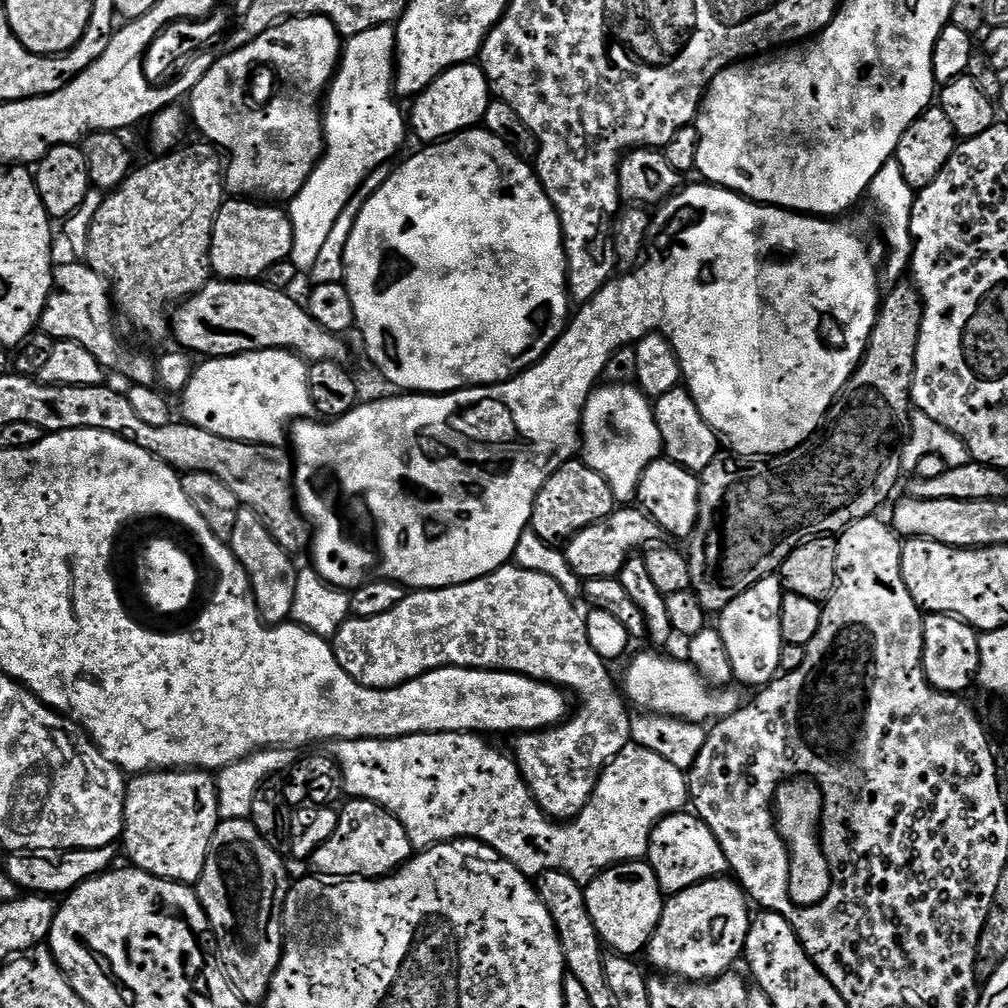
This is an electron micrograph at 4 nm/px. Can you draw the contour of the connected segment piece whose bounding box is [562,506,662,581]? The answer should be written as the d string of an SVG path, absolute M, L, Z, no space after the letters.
M620 506L604 520L586 526L586 530L573 536L571 540L567 541L562 553L570 562L574 574L579 576L581 581L590 578L606 578L607 576L619 577L622 566L629 556L655 545L659 541L656 539L661 539L661 536L658 522L654 522L654 518L650 518L643 508Z

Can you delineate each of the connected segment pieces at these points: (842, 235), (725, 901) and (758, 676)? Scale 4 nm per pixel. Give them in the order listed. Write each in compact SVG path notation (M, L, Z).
M707 182L681 187L680 191L655 209L652 225L648 231L646 255L642 263L624 276L617 275L608 281L594 298L579 309L580 313L569 319L564 333L554 346L532 367L512 380L491 386L469 386L457 392L443 394L392 394L385 400L368 400L357 403L344 416L325 422L320 418L297 420L290 429L291 451L294 453L294 495L296 506L310 525L310 553L316 561L317 574L327 584L341 590L351 590L377 576L381 580L393 580L408 590L445 588L455 584L474 582L515 557L518 538L529 531L532 507L538 498L538 490L562 467L581 451L580 419L593 388L601 383L600 375L619 348L635 345L637 340L652 332L668 337L674 354L680 363L680 374L688 393L694 398L702 418L714 429L716 435L732 443L731 451L737 456L777 456L794 450L820 428L824 416L836 401L836 395L846 386L848 379L859 366L868 339L876 325L882 303L882 288L876 277L876 264L864 245L864 240L846 225L832 218L809 216L803 212L790 212L786 208L773 208L748 200L739 192L717 188Z
M715 878L706 879L698 884L690 886L686 890L682 890L676 895L669 895L664 902L664 909L662 910L662 918L658 922L658 926L654 930L652 935L652 940L649 942L646 949L646 957L650 963L656 967L655 971L660 974L667 974L672 978L679 978L684 982L703 982L705 980L716 980L719 976L725 975L729 971L728 968L737 959L738 961L743 957L744 947L746 946L746 938L748 937L748 931L752 925L752 916L750 911L748 912L748 907L750 907L750 901L743 888L740 887L739 883L732 878Z
M773 574L747 588L718 614L718 629L723 645L726 646L734 677L737 681L749 684L752 690L759 690L764 685L771 684L780 672L785 645L780 615L785 595L779 575Z

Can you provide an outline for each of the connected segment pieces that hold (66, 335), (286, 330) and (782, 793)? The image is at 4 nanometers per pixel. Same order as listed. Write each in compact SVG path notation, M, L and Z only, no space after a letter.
M71 263L55 265L52 293L44 307L39 327L55 341L73 340L86 346L86 350L90 350L90 354L94 354L100 364L109 369L117 368L128 382L147 388L153 387L157 383L156 360L144 352L131 352L130 349L124 348L119 334L116 333L116 320L112 317L114 297L108 281L89 268L87 263Z
M209 279L204 289L195 292L175 309L170 332L181 349L200 358L237 356L243 352L285 348L309 362L318 360L347 361L348 348L341 337L322 330L318 322L287 291L273 288L267 282L251 280Z
M789 777L776 788L773 800L776 827L788 847L788 896L796 905L811 908L820 904L832 884L832 871L826 862L818 829L823 812L823 796L816 781L808 777Z

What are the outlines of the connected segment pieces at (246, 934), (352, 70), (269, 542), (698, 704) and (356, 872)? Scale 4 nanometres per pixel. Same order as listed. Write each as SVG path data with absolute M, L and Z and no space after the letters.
M251 819L221 820L206 854L206 866L202 878L194 885L196 897L202 910L208 916L208 927L212 930L214 943L218 949L220 967L224 976L232 984L232 989L244 999L245 1005L263 1005L270 982L280 965L284 953L284 899L290 887L285 857L280 855L259 833Z
M393 25L374 26L357 36L347 37L340 53L340 67L328 85L326 103L322 108L324 121L324 154L320 163L310 174L306 186L287 205L286 211L292 220L294 230L293 253L308 252L315 254L322 250L330 229L334 226L338 214L350 202L350 194L378 166L389 163L392 155L404 144L406 136L406 116L400 113L397 97L394 95L394 73L396 71L396 29Z
M247 506L241 507L234 522L230 547L250 578L252 593L265 624L271 626L285 623L291 617L294 606L294 582L298 568L292 565L293 557L270 534L268 527L261 522L260 515Z
M644 652L641 656L634 657L624 672L624 684L622 680L622 692L627 703L632 706L637 704L640 707L638 709L647 710L649 713L680 717L681 720L689 720L691 723L703 726L712 721L724 720L740 709L742 697L735 692L734 687L713 687L690 663L681 660L671 660L668 656L655 656L652 652Z
M352 798L347 802L345 808L339 809L340 817L338 826L334 826L334 834L330 834L330 838L326 838L326 842L322 842L310 857L313 873L324 878L375 880L378 876L388 876L412 859L412 843L398 818L369 800Z

